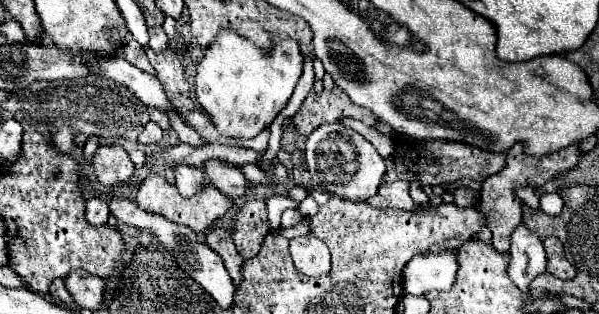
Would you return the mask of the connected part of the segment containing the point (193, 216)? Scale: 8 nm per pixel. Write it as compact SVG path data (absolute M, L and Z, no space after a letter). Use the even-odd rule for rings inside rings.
M149 174L145 178L145 182L141 184L139 188L139 194L137 194L137 206L141 206L143 210L147 212L153 212L153 214L159 214L159 216L165 216L167 220L175 222L175 224L185 224L189 226L193 232L201 234L201 232L207 232L217 218L221 218L231 206L233 206L233 200L227 198L225 194L221 194L213 184L205 184L203 190L191 198L183 198L177 188L173 184L167 182L167 178L163 174Z

